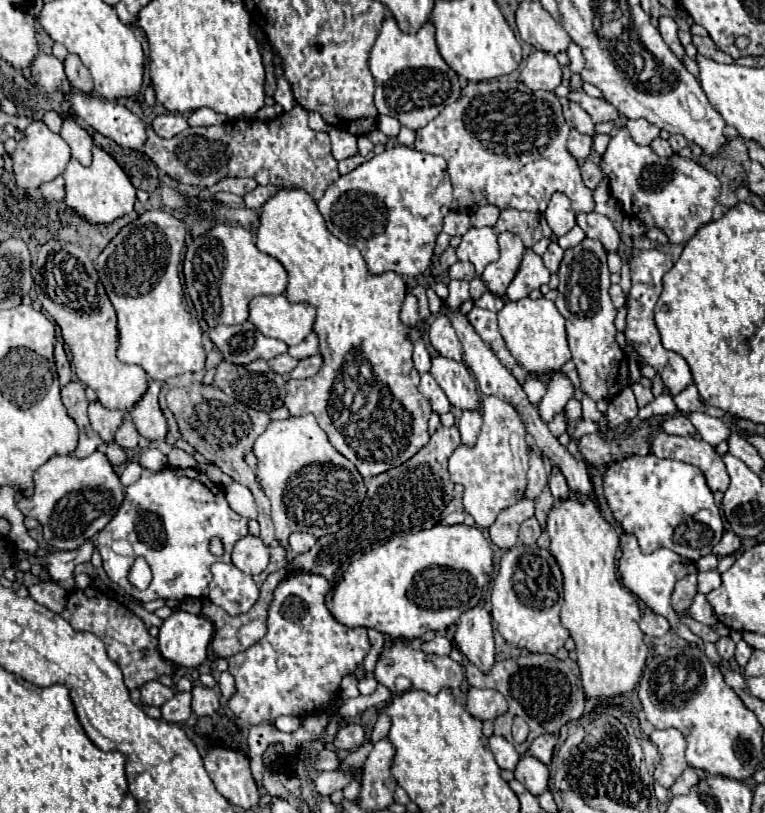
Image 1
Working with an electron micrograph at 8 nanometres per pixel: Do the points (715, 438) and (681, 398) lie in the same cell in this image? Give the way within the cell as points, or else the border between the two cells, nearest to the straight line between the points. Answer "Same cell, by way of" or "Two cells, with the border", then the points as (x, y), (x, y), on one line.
Two cells, with the border (686, 414), (689, 412), (702, 412), (707, 413), (712, 417), (726, 419)

